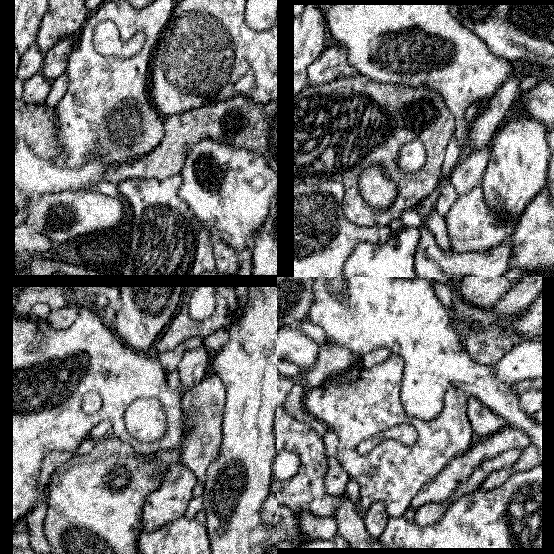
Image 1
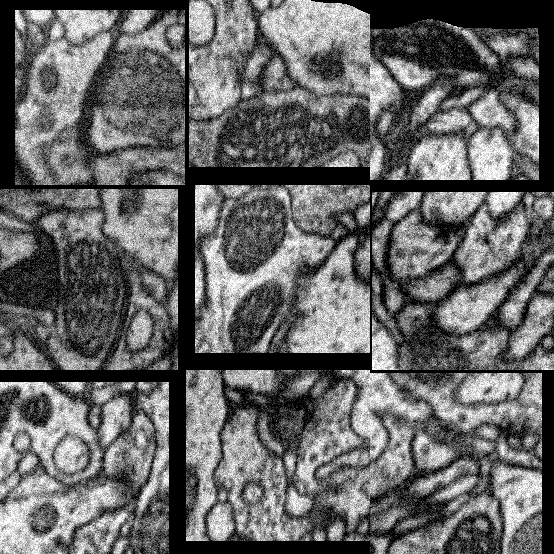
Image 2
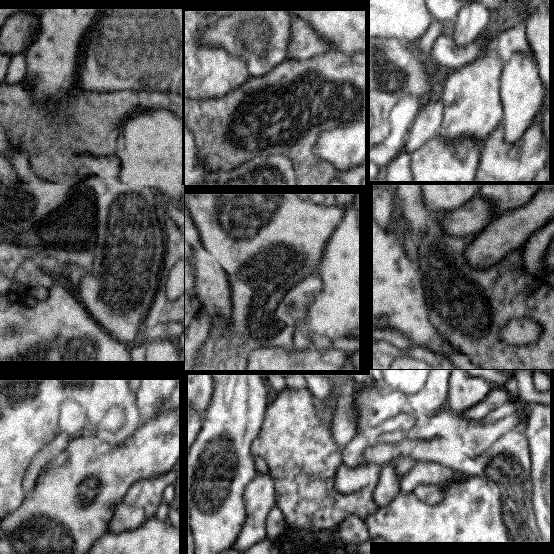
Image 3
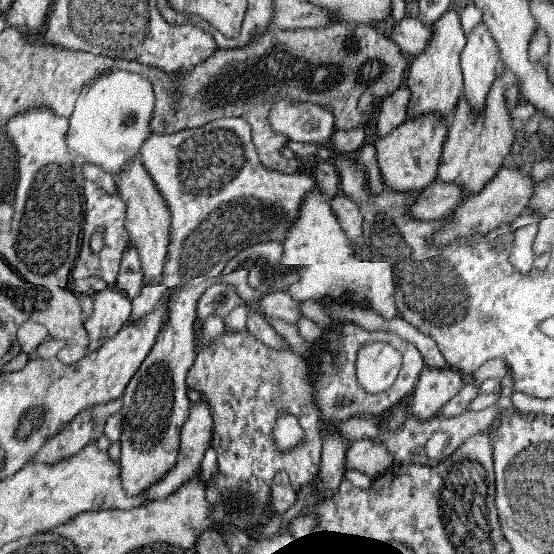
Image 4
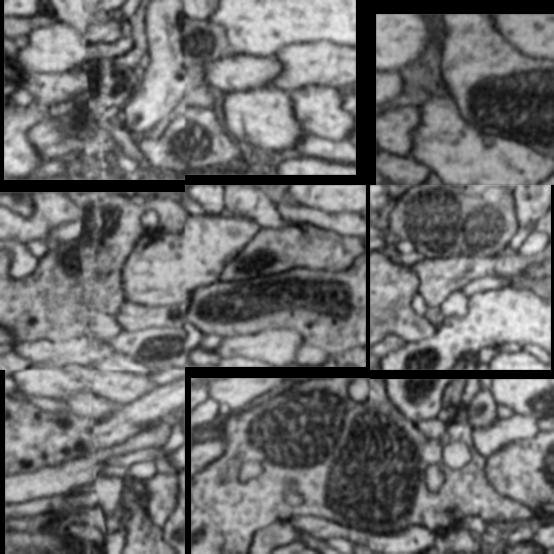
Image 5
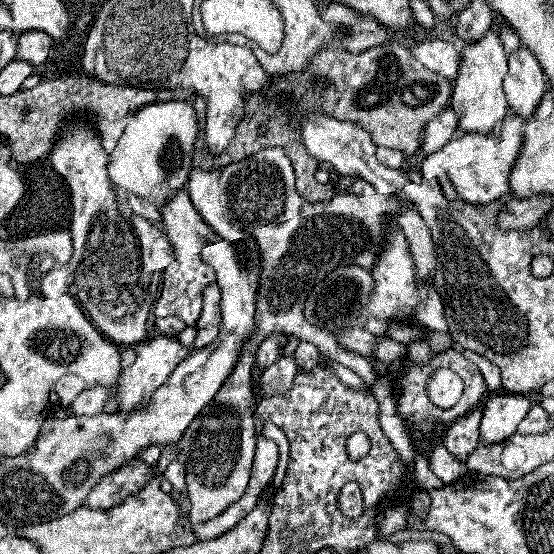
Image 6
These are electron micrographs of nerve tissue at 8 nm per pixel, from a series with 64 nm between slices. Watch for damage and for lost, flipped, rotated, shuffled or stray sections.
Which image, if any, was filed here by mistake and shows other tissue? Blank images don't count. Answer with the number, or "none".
5

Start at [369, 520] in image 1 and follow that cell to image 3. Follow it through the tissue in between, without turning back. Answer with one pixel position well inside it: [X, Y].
[387, 489]

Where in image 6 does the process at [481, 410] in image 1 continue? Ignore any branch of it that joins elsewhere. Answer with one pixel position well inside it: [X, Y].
[503, 412]

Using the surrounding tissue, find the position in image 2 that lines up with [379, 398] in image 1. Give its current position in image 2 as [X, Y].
[330, 421]

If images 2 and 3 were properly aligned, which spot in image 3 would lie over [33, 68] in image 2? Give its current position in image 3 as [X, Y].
[38, 17]

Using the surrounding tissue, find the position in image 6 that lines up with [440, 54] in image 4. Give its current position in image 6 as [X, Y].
[481, 83]

